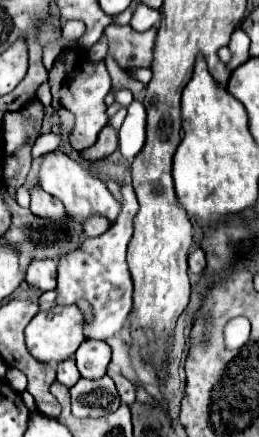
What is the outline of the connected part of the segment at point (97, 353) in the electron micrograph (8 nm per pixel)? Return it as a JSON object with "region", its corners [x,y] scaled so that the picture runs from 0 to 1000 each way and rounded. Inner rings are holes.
{"region":[[[324,778],[324,787],[309,787],[309,796],[286,810],[286,824],[317,865],[394,865],[425,828],[425,792],[378,778]]]}

